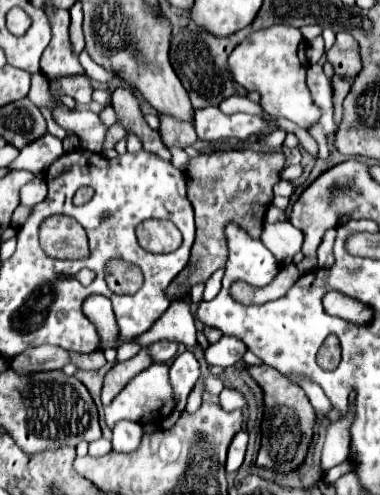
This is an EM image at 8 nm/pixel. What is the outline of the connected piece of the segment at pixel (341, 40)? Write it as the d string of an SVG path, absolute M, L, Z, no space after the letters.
M348 32L336 34L336 44L326 52L326 60L334 64L336 74L354 80L360 72L360 54L358 54L358 42Z

